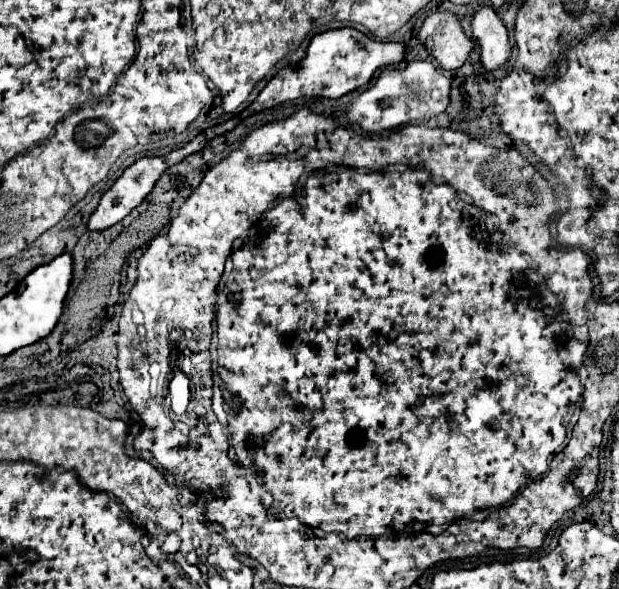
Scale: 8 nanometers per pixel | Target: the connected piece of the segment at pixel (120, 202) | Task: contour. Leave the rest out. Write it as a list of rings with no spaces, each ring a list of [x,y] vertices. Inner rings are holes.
[[[143,157],[143,159],[135,161],[131,167],[127,167],[125,173],[113,183],[113,187],[101,197],[99,207],[95,209],[95,213],[89,219],[89,229],[95,229],[95,231],[107,229],[107,227],[119,223],[121,219],[125,219],[151,193],[151,189],[155,187],[157,179],[165,173],[165,169],[167,169],[167,163],[163,161],[163,157]]]

